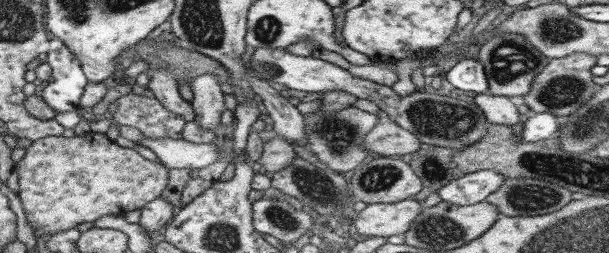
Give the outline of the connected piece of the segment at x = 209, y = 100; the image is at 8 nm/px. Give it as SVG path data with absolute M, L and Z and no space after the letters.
M199 75L191 83L193 92L192 107L195 113L195 121L203 129L215 129L221 122L221 114L226 109L224 93L217 75Z

